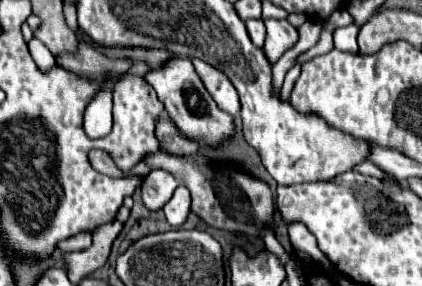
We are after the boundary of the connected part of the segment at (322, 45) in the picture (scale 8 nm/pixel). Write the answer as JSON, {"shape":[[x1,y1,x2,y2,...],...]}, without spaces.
{"shape":[[323,27,319,41,317,42,317,44,314,47,312,47,311,49,309,49,308,51,306,51,305,53,301,54,297,58,296,63,305,63,305,62,313,59,313,57,316,57,316,56,329,52,333,48,334,48,333,35,329,30,324,29,324,27]]}

